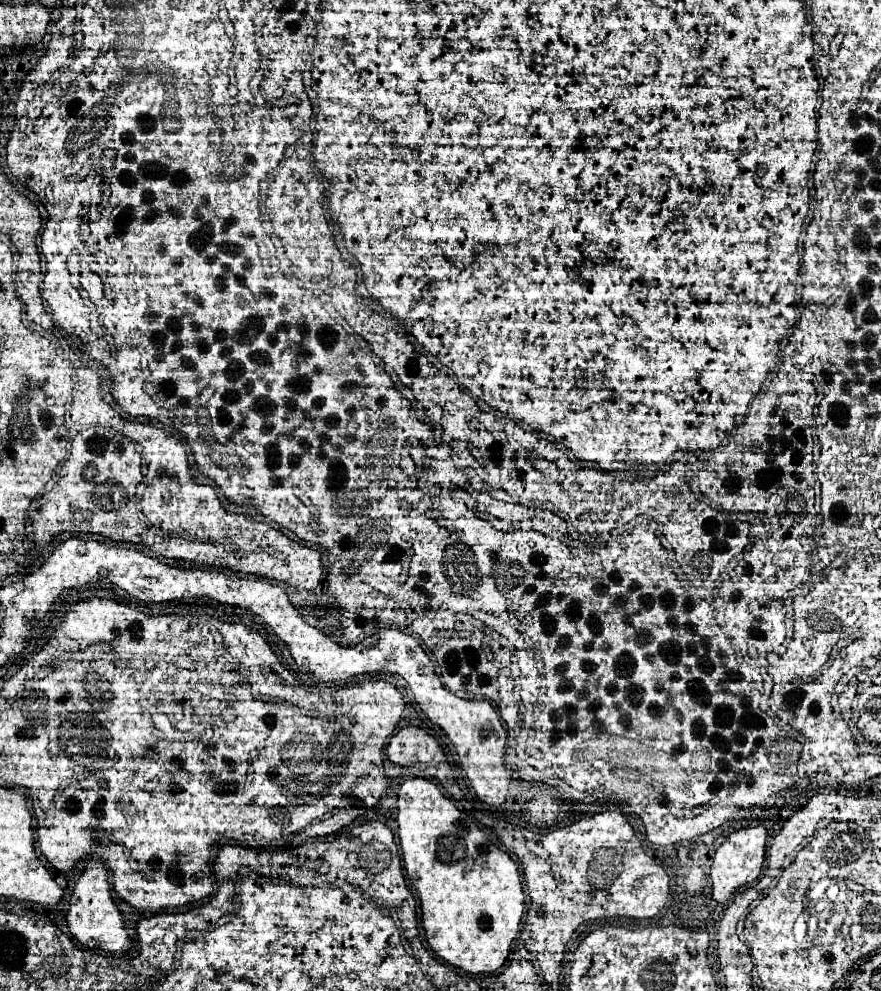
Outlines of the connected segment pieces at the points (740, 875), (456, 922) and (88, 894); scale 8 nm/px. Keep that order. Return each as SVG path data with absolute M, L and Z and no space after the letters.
M763 825L755 828L741 828L725 838L725 842L717 848L713 866L711 866L711 880L715 892L729 892L729 896L735 894L737 888L751 884L759 878L763 870L767 840L767 829Z
M409 778L401 784L397 794L397 834L401 842L405 874L421 898L425 940L445 962L471 974L491 974L503 966L509 956L511 942L519 932L525 906L523 880L517 862L505 850L501 850L479 826L463 826L459 816L461 812L439 792L431 780Z
M95 858L87 860L85 870L75 880L75 888L73 888L73 894L69 900L69 910L67 910L65 920L67 920L67 926L73 934L73 938L81 946L87 946L89 950L123 954L131 948L131 940L125 930L125 924L123 924L123 916L111 898L107 868L103 866L103 862L99 862Z

